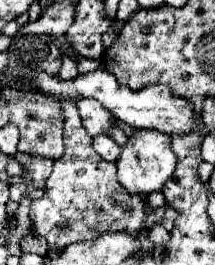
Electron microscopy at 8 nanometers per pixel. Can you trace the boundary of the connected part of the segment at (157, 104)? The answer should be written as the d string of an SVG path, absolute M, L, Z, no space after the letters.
M99 67L93 73L79 75L71 81L61 81L59 77L51 77L41 71L33 71L29 77L31 79L25 79L25 81L31 87L39 89L41 93L51 93L57 97L97 99L97 101L101 101L103 107L107 107L107 111L115 113L121 121L125 121L127 125L131 125L135 129L155 129L155 131L161 131L167 135L187 135L187 131L191 131L191 127L195 127L195 109L189 105L187 99L179 99L179 97L171 95L171 91L165 85L149 85L141 91L131 91L131 89L119 85L115 75L107 73L103 67Z

